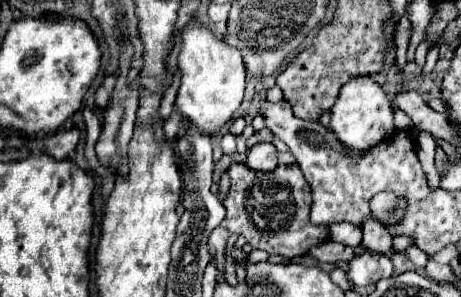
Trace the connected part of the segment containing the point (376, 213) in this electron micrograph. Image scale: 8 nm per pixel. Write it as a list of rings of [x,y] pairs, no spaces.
[[[382,191],[370,199],[370,211],[378,223],[390,227],[390,225],[396,225],[402,221],[402,217],[406,213],[406,199],[396,193]]]

